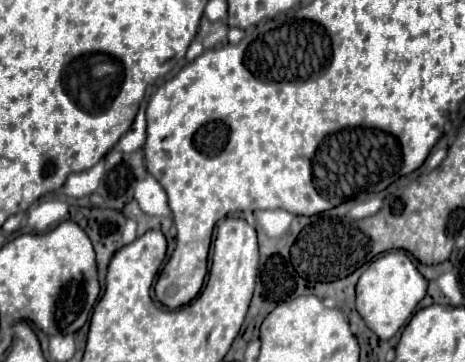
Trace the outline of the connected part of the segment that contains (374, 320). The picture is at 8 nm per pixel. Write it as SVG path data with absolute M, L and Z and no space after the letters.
M394 250L376 258L360 276L356 286L356 310L380 340L388 340L412 318L418 302L426 296L426 288L428 280L414 268L412 260L404 252Z

